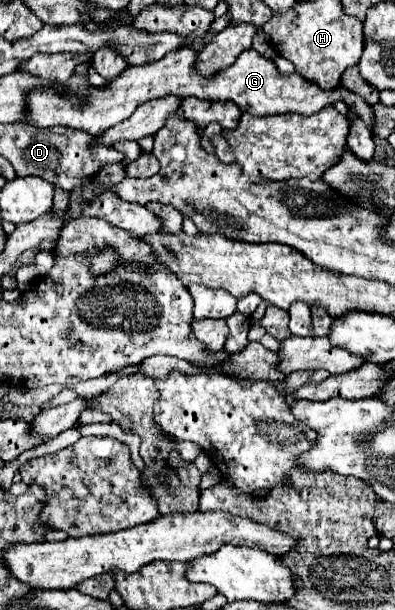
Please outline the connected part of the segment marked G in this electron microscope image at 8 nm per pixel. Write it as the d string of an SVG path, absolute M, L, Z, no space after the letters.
M181 47L171 53L167 53L159 61L149 61L143 65L127 67L113 83L105 89L91 87L83 75L87 71L87 65L79 67L75 75L65 83L65 87L73 87L73 91L89 91L89 103L85 107L73 107L69 99L61 99L61 95L53 95L53 91L35 91L29 95L29 109L33 109L33 119L25 119L37 127L55 127L55 125L65 125L71 129L85 131L93 137L101 135L101 131L113 127L115 123L125 121L141 103L147 103L151 99L161 99L175 95L179 99L185 97L197 97L197 99L213 99L213 101L233 101L241 111L247 111L249 115L275 115L275 113L303 113L303 115L313 115L315 111L321 111L323 107L335 103L335 101L345 101L351 105L357 115L365 121L365 125L371 129L373 127L373 113L371 107L355 93L347 89L333 89L333 91L323 91L315 83L307 83L301 75L283 75L277 71L275 63L261 57L255 49L243 51L233 65L215 71L211 77L205 77L197 69L199 65L199 51L191 47Z

